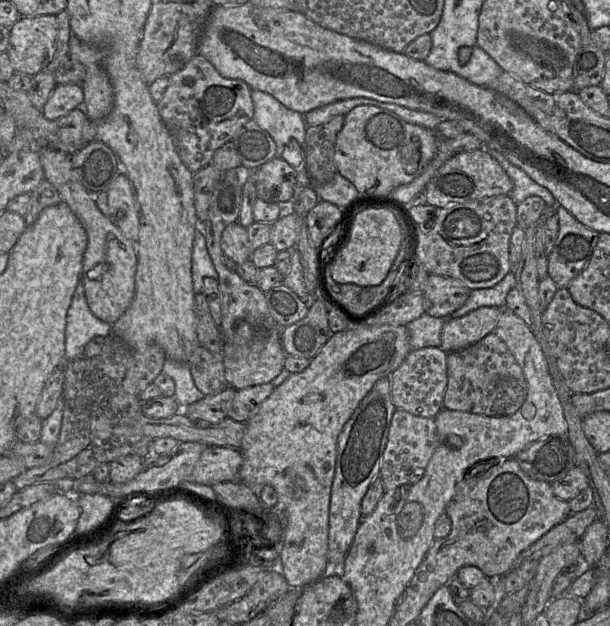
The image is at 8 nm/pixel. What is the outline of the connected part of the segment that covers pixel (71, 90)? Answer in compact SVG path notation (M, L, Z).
M57 85L45 103L42 113L45 118L55 120L67 115L75 108L83 107L84 93L81 85Z

